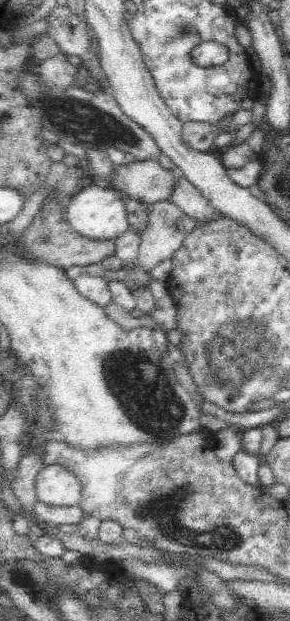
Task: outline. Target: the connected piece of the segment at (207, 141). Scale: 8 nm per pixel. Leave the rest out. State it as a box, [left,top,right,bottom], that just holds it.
[183,116,232,151]

